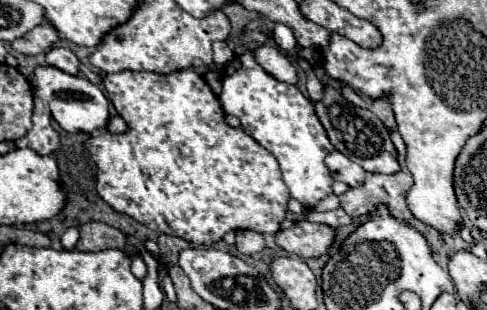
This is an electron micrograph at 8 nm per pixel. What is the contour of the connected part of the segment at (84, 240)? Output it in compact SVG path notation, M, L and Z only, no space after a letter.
M85 223L79 227L81 239L77 241L79 251L103 251L103 249L125 249L127 239L121 231L105 223Z

